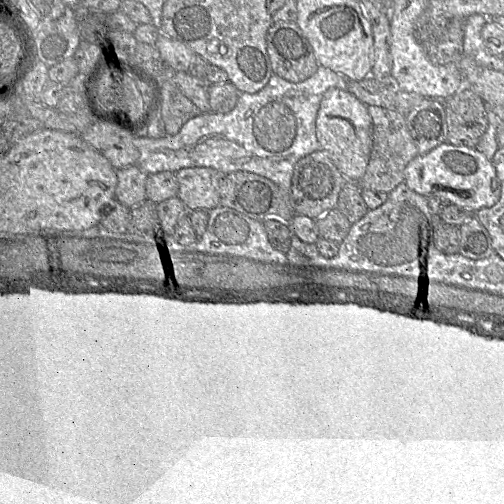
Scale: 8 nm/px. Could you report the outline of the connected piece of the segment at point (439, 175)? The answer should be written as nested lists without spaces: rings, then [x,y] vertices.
[[[444,142],[424,155],[417,155],[405,167],[404,183],[414,192],[426,197],[436,198],[436,191],[467,194],[474,193],[473,199],[456,195],[456,205],[477,212],[495,205],[501,195],[501,184],[490,160],[476,148],[454,146]]]

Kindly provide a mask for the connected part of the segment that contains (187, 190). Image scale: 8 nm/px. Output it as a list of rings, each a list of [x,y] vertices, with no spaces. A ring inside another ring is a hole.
[[[189,167],[175,172],[177,197],[188,211],[211,210],[219,205],[219,183],[223,176],[209,167]]]

